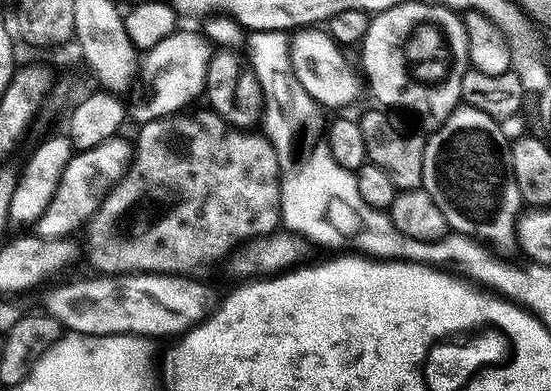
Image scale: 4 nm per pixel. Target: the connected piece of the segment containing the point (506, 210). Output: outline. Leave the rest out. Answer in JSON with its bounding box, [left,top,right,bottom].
[422,106,524,246]

